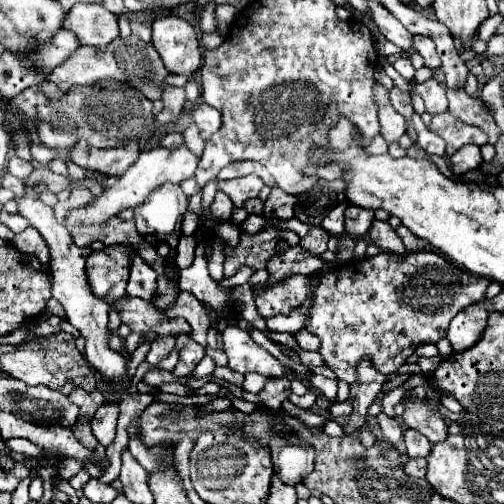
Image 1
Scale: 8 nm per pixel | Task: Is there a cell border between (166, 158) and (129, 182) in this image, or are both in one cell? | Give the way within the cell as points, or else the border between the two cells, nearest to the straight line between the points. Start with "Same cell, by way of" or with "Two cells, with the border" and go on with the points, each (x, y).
Same cell, by way of (147, 173)

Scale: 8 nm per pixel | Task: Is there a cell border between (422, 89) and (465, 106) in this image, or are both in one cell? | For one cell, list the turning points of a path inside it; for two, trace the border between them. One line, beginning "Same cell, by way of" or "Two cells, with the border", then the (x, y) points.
Two cells, with the border (434, 78), (436, 79), (436, 81), (439, 81), (446, 90), (448, 100), (447, 110)

